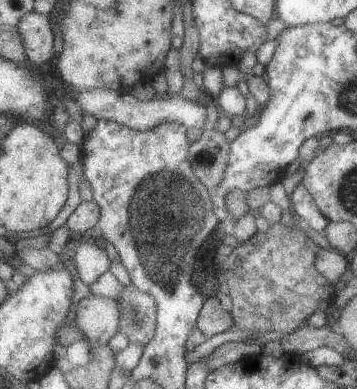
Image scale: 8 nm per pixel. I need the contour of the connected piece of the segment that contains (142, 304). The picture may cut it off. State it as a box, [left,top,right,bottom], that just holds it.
[118,283,158,347]

